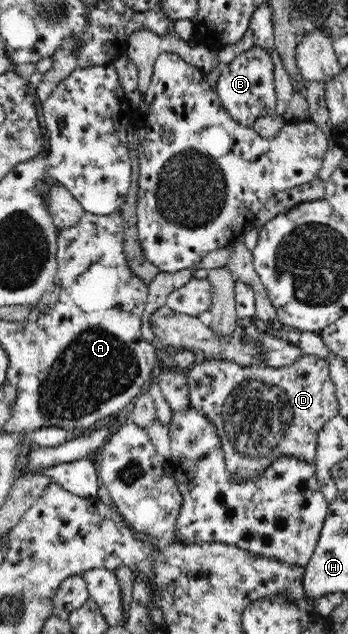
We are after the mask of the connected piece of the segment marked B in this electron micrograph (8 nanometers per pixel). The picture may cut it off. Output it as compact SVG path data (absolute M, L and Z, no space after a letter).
M258 44L251 46L229 65L222 66L214 89L229 116L243 126L253 127L257 118L275 113L277 95L274 85L274 63L270 52Z

